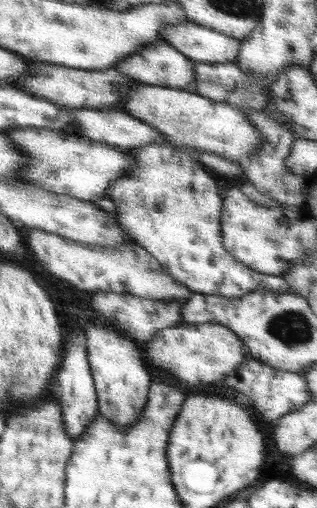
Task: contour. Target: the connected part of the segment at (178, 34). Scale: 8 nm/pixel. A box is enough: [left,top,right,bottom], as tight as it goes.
[160,21,241,63]

